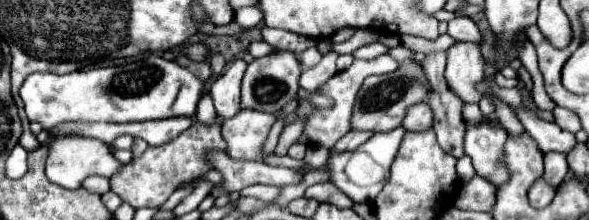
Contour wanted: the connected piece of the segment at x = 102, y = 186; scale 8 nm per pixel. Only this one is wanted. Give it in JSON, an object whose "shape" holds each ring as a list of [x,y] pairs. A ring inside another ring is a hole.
{"shape":[[[90,176],[84,180],[82,186],[88,191],[99,195],[110,191],[109,180],[102,176]]]}

